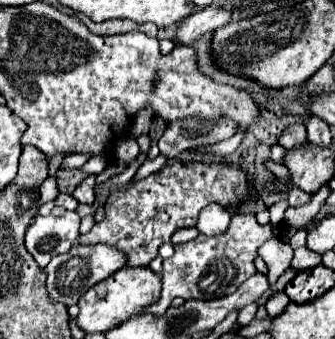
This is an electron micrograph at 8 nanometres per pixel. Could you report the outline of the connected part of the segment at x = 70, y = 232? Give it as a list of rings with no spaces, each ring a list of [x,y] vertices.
[[[66,211],[62,217],[42,217],[38,215],[26,231],[26,249],[38,263],[46,267],[54,255],[70,251],[78,239],[80,217],[76,211]]]

